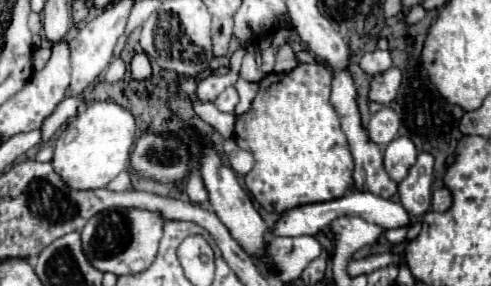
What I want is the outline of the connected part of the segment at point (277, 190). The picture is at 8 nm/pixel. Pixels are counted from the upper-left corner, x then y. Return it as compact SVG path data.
M298 64L288 74L268 74L260 82L260 92L252 102L250 112L236 118L234 140L240 148L252 152L256 164L246 174L246 186L258 204L274 214L284 214L292 208L330 202L354 190L354 158L340 126L340 116L330 104L332 70L324 64Z

